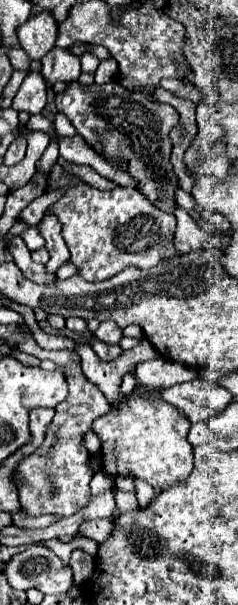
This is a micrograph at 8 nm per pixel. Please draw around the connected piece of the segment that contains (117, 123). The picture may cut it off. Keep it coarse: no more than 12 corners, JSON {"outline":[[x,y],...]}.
{"outline":[[68,82],[58,112],[174,210],[170,104]]}

